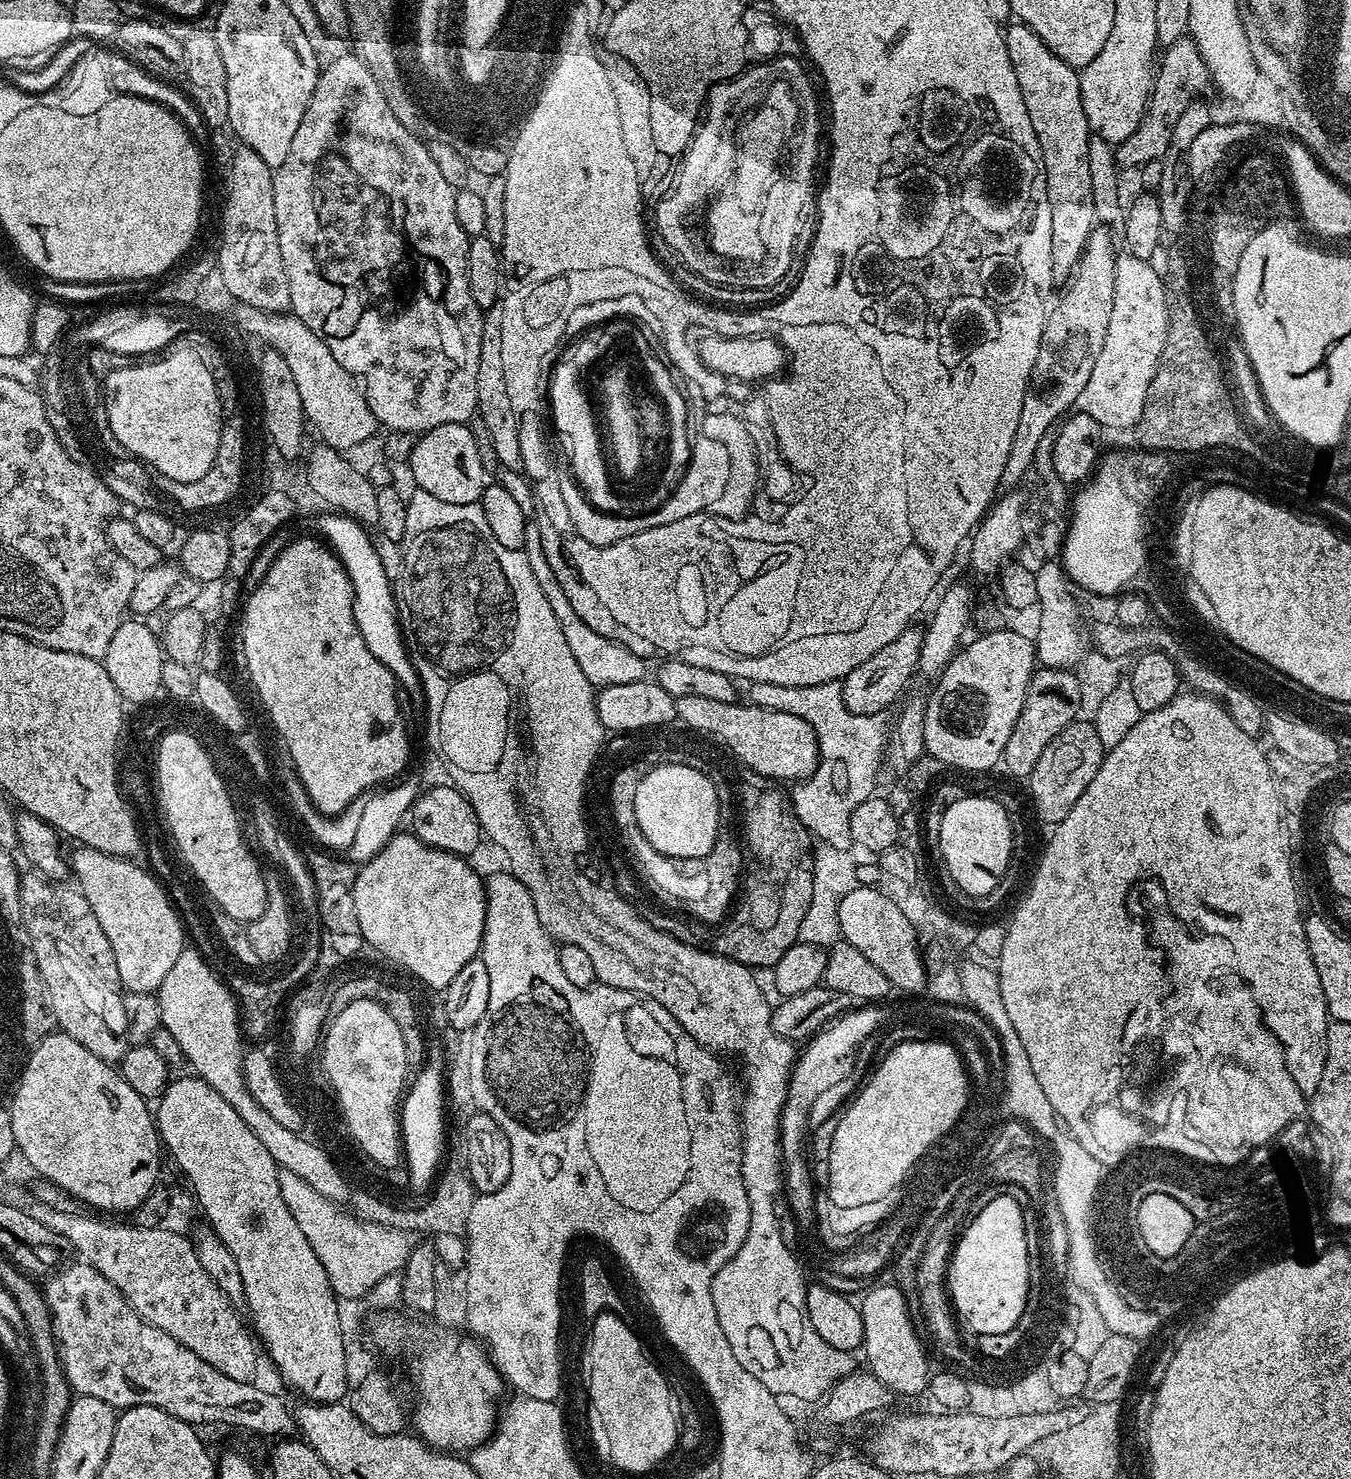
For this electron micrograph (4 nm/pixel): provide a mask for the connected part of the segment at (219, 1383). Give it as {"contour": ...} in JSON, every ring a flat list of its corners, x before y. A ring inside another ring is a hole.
{"contour":[[83,1262,75,1263,69,1263,51,1273,47,1277,48,1284,43,1285,44,1297,52,1315,52,1328,56,1331,60,1363,68,1375,73,1393,102,1398,102,1402,117,1410,154,1406,193,1426,212,1424,217,1420,228,1428,245,1428,260,1436,292,1438,297,1435,293,1409,284,1405,282,1397,275,1396,268,1388,259,1388,259,1383,237,1382,235,1378,226,1378,222,1370,214,1370,210,1362,202,1362,194,1350,182,1346,178,1338,170,1338,166,1330,158,1330,158,1326,146,1323,130,1306,128,1299,116,1289,114,1282,98,1274,96,1268]]}

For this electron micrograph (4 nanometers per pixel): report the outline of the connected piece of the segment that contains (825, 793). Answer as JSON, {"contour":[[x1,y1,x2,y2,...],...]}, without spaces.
{"contour":[[752,682,747,685,747,703,786,714,798,714,816,731,820,762,811,776,799,781,790,792,792,808,808,831,821,844,846,851,853,847,850,834,850,814,858,802,877,791,876,775,884,754,883,715,850,714,842,702,840,684,818,686,778,686,774,682]]}

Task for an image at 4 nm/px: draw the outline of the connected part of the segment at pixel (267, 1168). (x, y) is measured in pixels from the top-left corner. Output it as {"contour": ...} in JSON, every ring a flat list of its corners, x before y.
{"contour":[[195,1074,181,1075,169,1083,155,1105,154,1119,161,1145,167,1155,169,1152,176,1159,177,1166,188,1175,196,1191,196,1200,204,1211,203,1219,212,1225,222,1242,226,1242,230,1254,234,1254,234,1262,238,1262,246,1308,252,1311,251,1327,263,1351,264,1348,268,1351,277,1374,305,1401,313,1404,343,1401,349,1385,346,1341,338,1320,338,1297,330,1286,330,1278,326,1278,326,1270,322,1270,322,1262,318,1262,318,1254,314,1254,310,1242,306,1242,298,1222,294,1222,294,1214,290,1214,282,1199,282,1186,278,1186,280,1168,274,1158,270,1158,270,1150,254,1138,254,1130,242,1122,238,1110]]}

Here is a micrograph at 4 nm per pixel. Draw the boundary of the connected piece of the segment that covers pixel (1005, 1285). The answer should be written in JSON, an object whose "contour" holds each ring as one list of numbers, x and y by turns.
{"contour":[[995,1199,992,1202,983,1202,981,1206,982,1215,980,1220,976,1220,976,1224,972,1224,972,1232,968,1232,968,1236,962,1236,962,1240,956,1243,955,1251,952,1253,951,1261,947,1266,946,1289,947,1295,950,1297,951,1307,954,1309,955,1315,961,1320,964,1319,964,1324,970,1331,976,1332,977,1337,984,1335,1005,1334,1009,1331,1020,1318,1022,1318,1024,1307,1027,1304,1028,1298,1028,1255,1030,1247,1028,1247,1028,1236,1026,1226,1022,1222,1020,1211,1017,1203,1013,1199]]}

